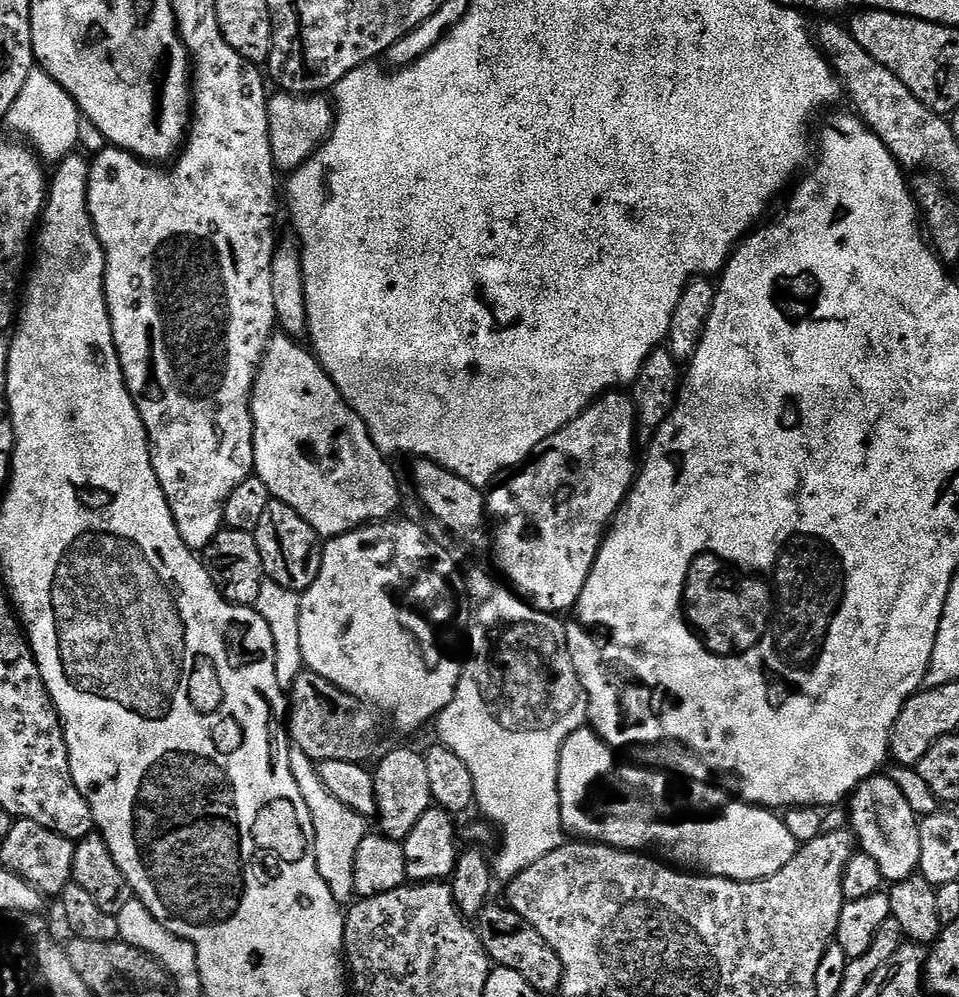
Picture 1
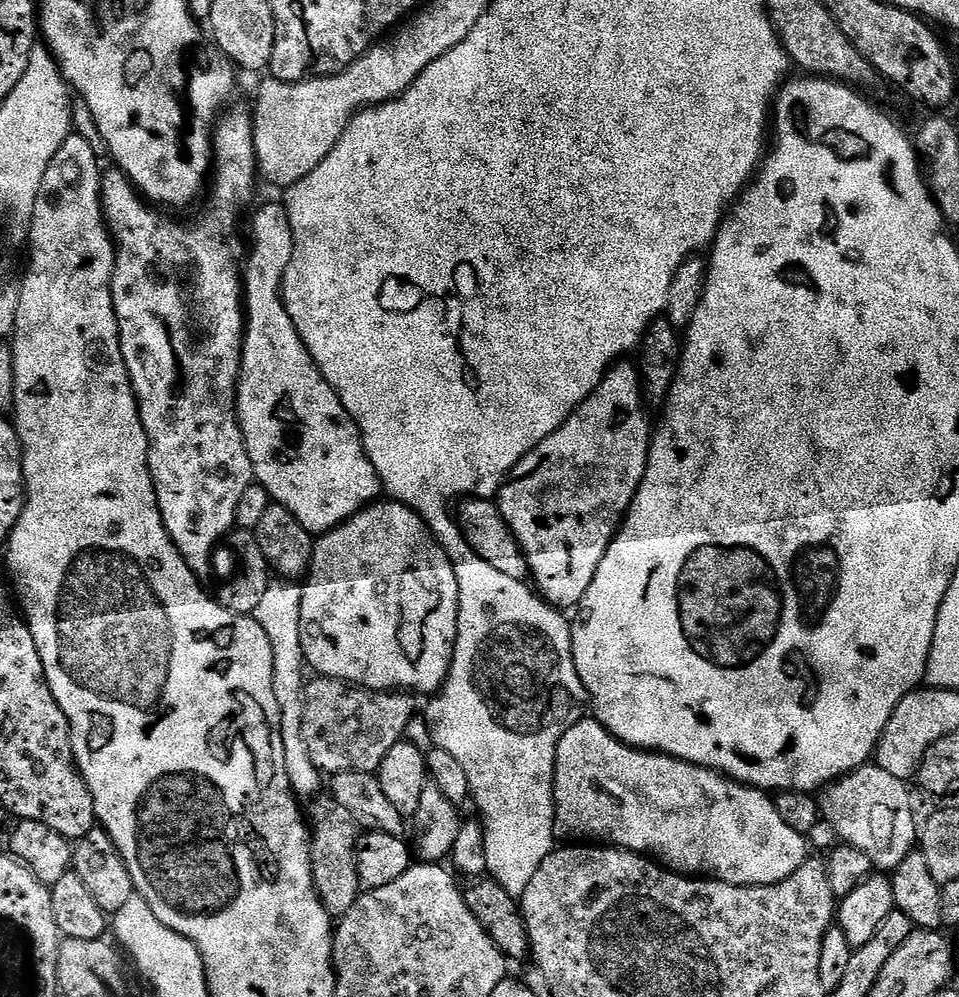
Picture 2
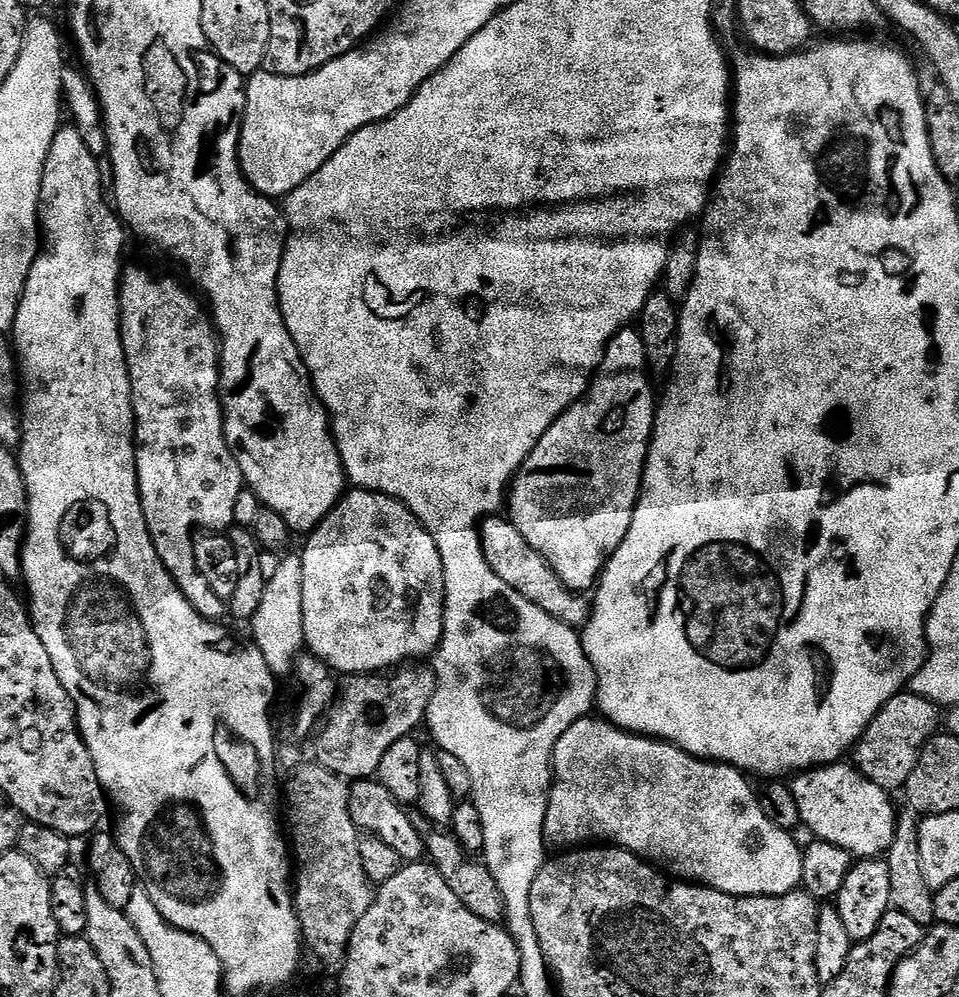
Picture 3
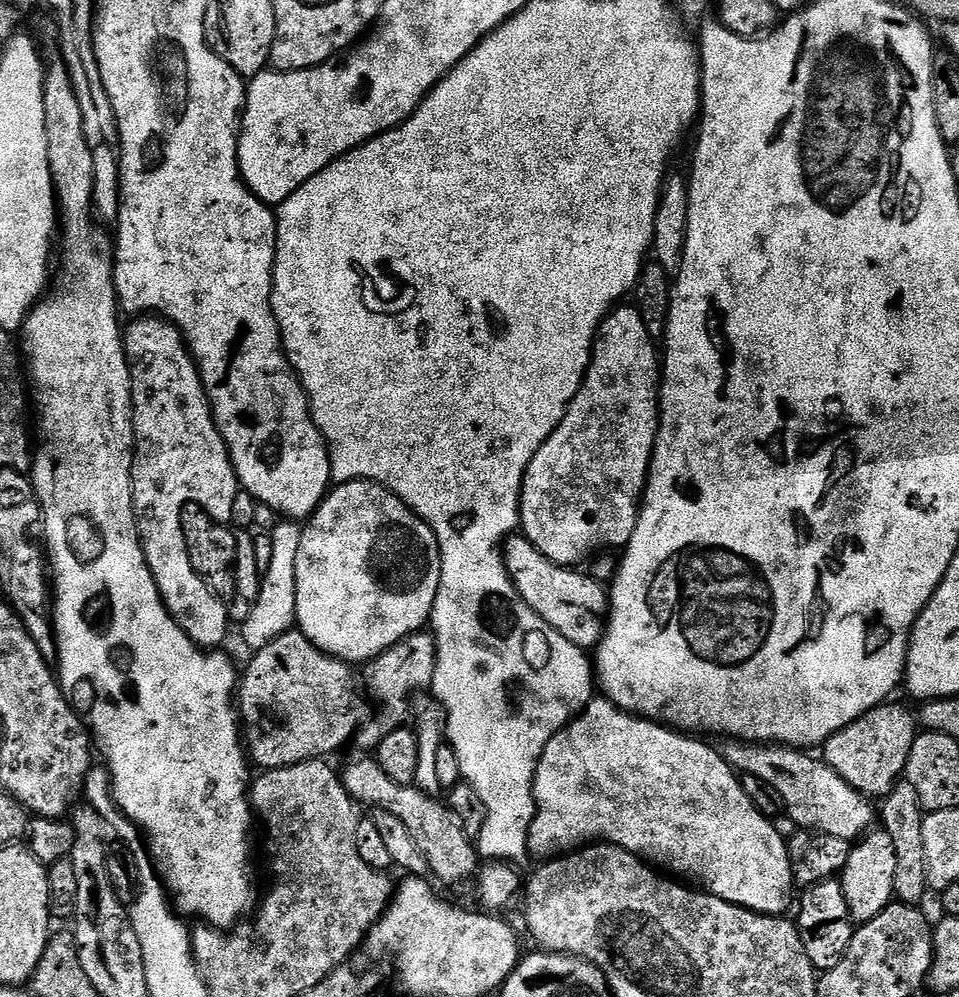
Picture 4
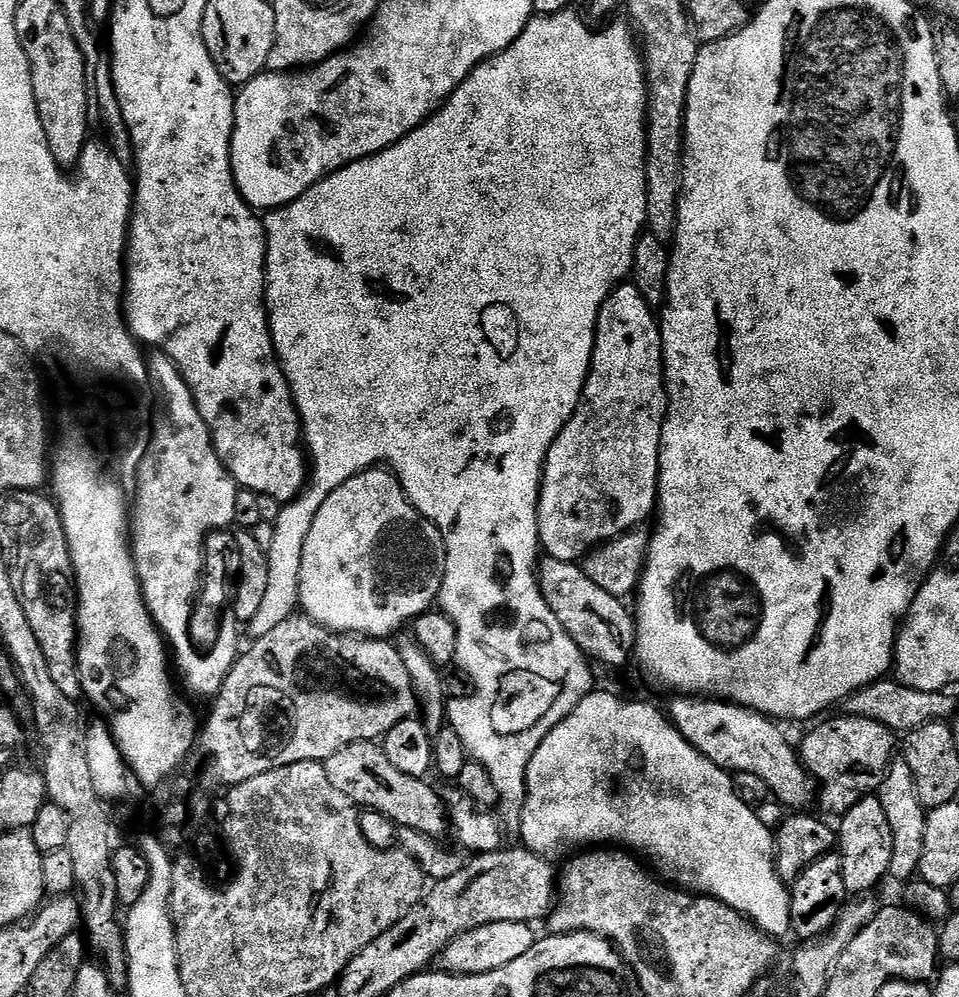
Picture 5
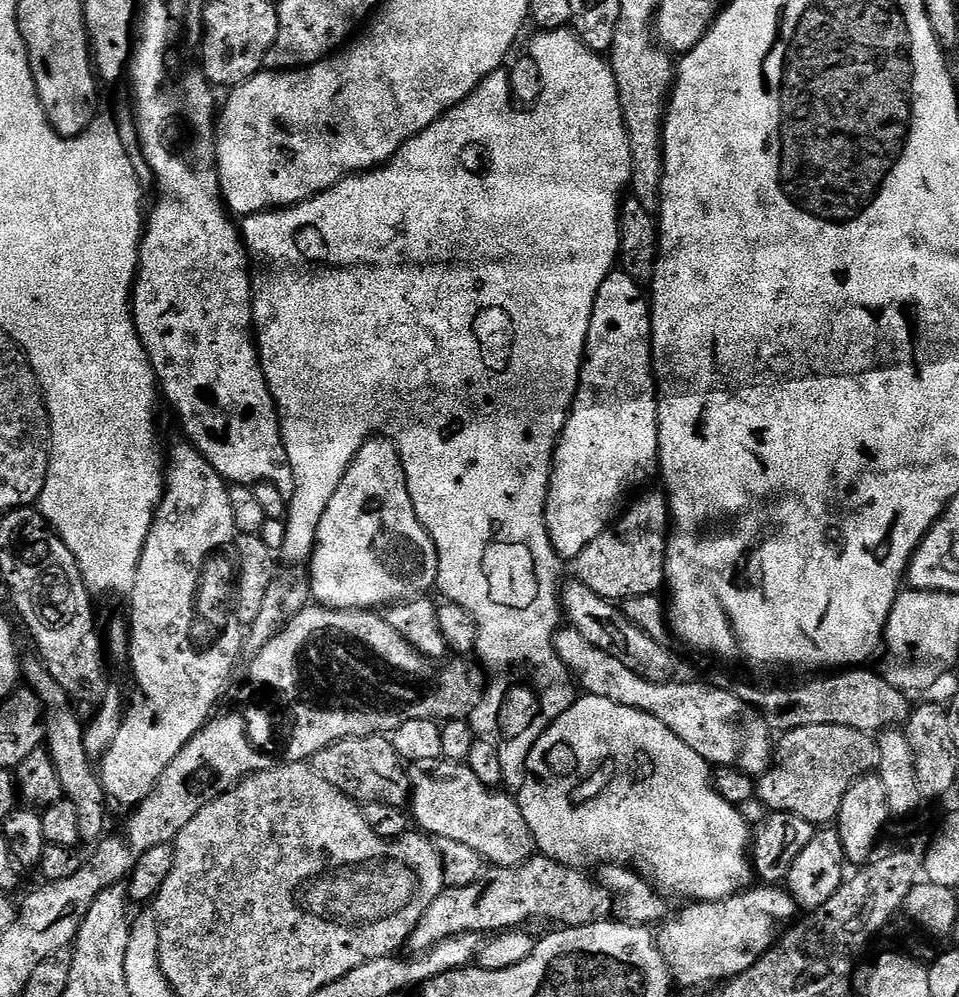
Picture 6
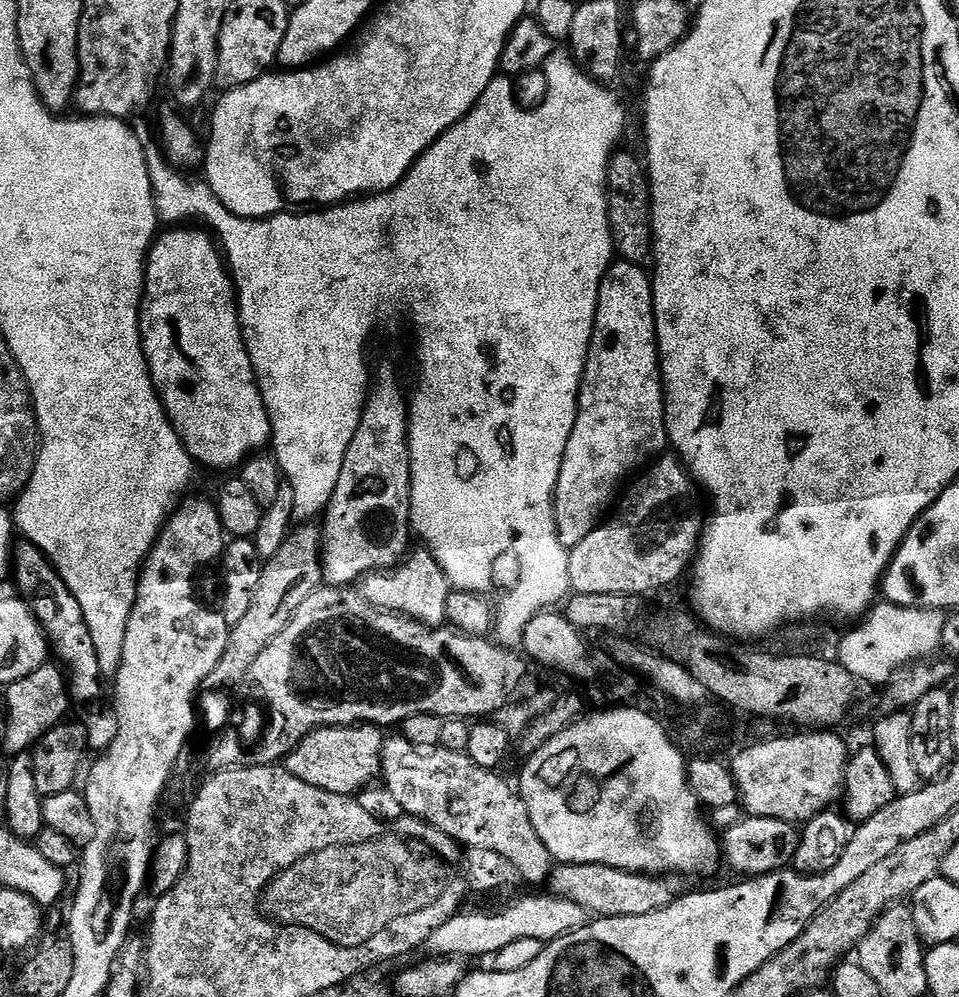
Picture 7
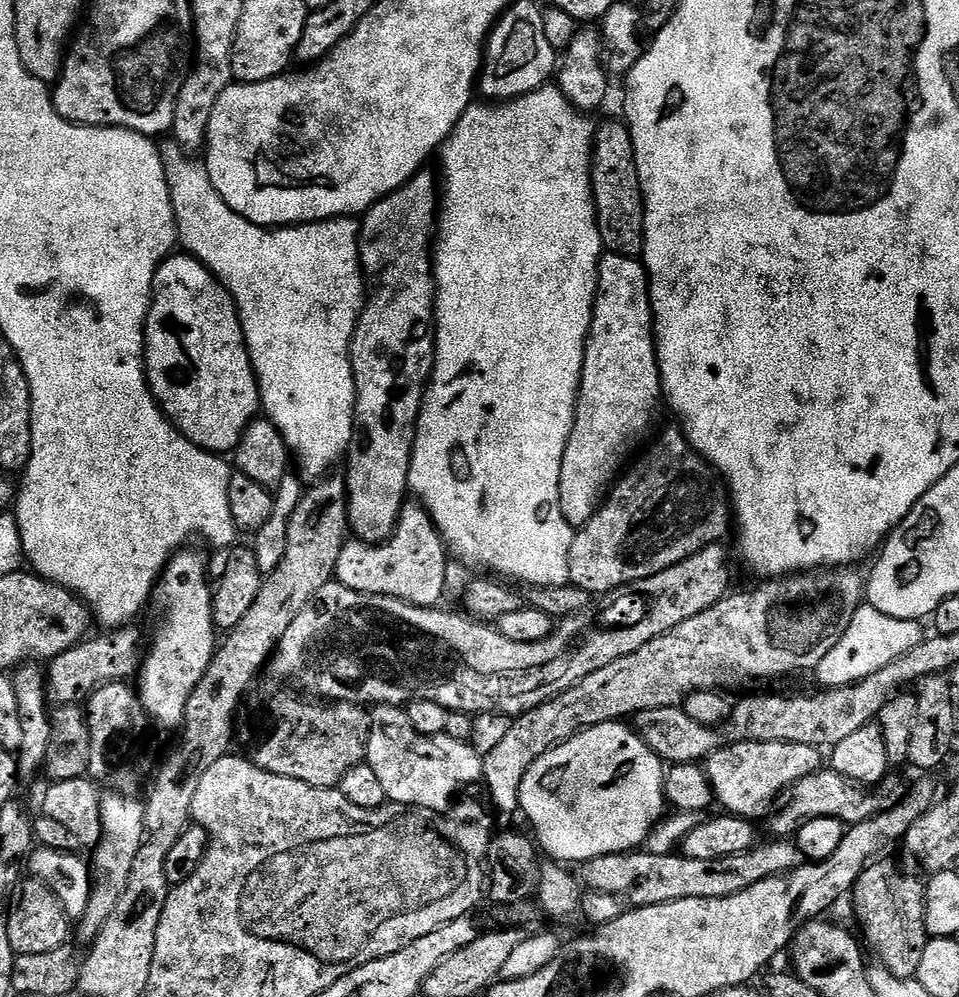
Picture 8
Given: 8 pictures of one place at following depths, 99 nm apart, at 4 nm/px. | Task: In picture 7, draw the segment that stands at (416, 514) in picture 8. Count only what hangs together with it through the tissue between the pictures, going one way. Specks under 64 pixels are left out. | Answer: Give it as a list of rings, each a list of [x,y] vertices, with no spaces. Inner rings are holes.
[[[424,546],[418,548],[417,552],[415,549],[411,553],[410,559],[403,566],[395,570],[365,576],[359,581],[358,591],[363,600],[370,601],[375,608],[380,608],[384,612],[408,616],[420,624],[425,624],[428,628],[443,628],[448,619],[446,598],[454,589],[449,584],[448,575],[438,564],[434,554]]]

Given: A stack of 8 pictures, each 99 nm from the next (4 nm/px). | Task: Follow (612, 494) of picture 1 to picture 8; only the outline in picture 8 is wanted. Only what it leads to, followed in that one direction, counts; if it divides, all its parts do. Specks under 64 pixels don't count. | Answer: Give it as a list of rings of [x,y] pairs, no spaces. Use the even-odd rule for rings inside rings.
[[[613,252],[601,255],[600,281],[596,283],[596,309],[592,312],[592,325],[584,347],[584,369],[580,379],[580,393],[576,399],[576,417],[566,442],[566,450],[562,454],[560,509],[574,530],[584,528],[592,521],[625,467],[624,456],[630,455],[632,447],[647,438],[648,431],[652,428],[652,419],[656,416],[656,407],[662,404],[648,282],[648,272],[637,257],[619,256]]]

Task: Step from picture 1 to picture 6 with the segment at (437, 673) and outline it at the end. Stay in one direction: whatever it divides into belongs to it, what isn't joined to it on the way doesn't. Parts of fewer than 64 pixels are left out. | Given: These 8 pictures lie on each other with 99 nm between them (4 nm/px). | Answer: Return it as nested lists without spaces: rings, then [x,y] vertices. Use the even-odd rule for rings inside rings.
[[[377,434],[367,437],[361,443],[360,449],[356,451],[354,462],[350,462],[350,466],[346,470],[346,474],[342,478],[338,490],[334,490],[334,498],[330,498],[330,506],[326,506],[326,510],[320,515],[316,544],[313,546],[310,557],[310,575],[312,578],[312,600],[317,605],[325,608],[383,610],[389,604],[399,604],[401,600],[423,597],[425,594],[428,594],[428,591],[433,591],[436,588],[436,579],[438,578],[438,550],[414,510],[414,502],[410,498],[410,490],[406,486],[406,474],[400,461],[400,455],[394,446],[394,442],[389,440],[387,436]]]

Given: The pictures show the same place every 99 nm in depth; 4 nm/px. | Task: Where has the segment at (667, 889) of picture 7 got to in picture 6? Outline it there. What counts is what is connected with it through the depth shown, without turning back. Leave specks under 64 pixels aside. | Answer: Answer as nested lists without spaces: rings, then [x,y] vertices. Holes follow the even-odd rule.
[[[533,855],[531,860],[520,864],[517,868],[489,867],[477,880],[470,882],[470,886],[461,888],[445,887],[434,902],[430,902],[430,910],[422,914],[418,926],[412,931],[412,937],[406,945],[407,951],[412,954],[428,952],[438,946],[443,939],[458,936],[463,932],[479,934],[495,934],[505,930],[516,930],[527,920],[557,920],[557,925],[577,928],[583,924],[594,924],[605,915],[604,899],[606,893],[595,879],[587,876],[587,871],[571,864],[560,864],[548,856]]]

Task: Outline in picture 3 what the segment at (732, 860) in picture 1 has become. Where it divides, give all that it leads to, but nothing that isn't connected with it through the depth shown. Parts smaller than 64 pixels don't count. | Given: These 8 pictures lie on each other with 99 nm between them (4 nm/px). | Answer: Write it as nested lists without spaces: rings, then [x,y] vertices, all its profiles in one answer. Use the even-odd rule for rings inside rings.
[[[585,718],[574,722],[562,738],[558,738],[556,749],[552,755],[552,788],[548,791],[548,809],[544,819],[544,839],[549,845],[557,844],[557,849],[568,850],[573,846],[584,846],[589,842],[607,842],[617,848],[624,848],[653,866],[662,866],[669,877],[679,878],[684,882],[699,884],[705,888],[713,888],[731,896],[781,896],[797,891],[801,887],[802,858],[801,845],[792,841],[793,833],[780,829],[777,824],[763,813],[761,797],[748,785],[749,777],[731,764],[701,760],[699,756],[691,756],[680,748],[675,748],[662,740],[625,732],[615,724],[609,724],[603,718]]]

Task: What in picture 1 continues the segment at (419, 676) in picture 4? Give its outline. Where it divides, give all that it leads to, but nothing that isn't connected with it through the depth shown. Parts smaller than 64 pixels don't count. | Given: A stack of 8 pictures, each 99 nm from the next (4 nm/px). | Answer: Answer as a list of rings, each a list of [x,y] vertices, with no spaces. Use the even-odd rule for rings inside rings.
[[[302,671],[292,683],[286,727],[291,743],[311,760],[337,760],[355,764],[364,764],[368,759],[371,761],[377,755],[376,743],[380,740],[379,719],[381,717],[377,709],[356,696],[349,696],[318,674]]]

